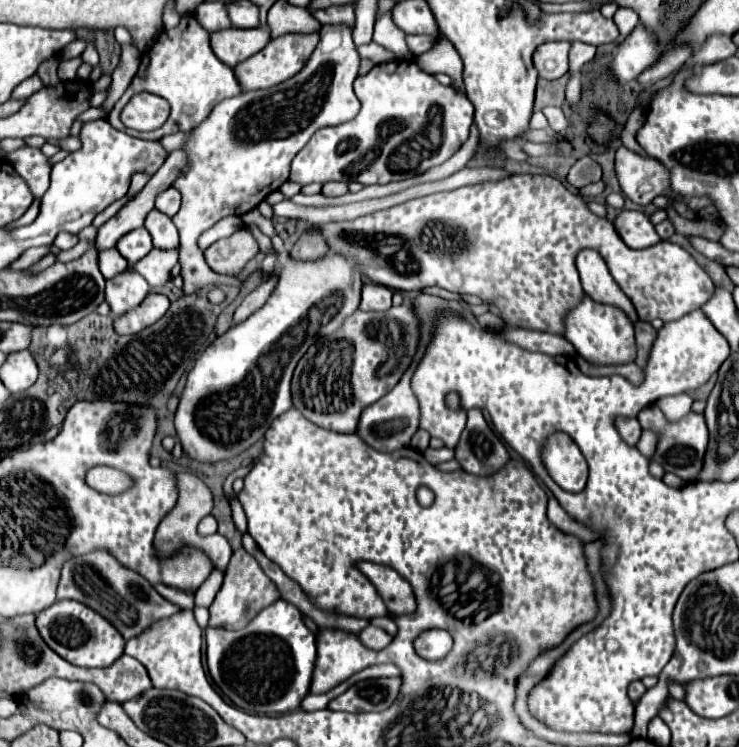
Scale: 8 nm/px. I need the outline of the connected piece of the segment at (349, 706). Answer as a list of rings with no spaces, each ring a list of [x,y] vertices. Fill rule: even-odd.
[[[383,677],[383,679],[367,679],[343,695],[329,703],[331,711],[347,711],[347,713],[361,713],[361,711],[385,711],[397,699],[401,687],[401,677]]]

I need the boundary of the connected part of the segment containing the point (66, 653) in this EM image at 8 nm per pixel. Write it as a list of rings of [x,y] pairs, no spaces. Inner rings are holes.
[[[55,601],[51,607],[43,609],[35,621],[43,641],[65,661],[79,667],[107,667],[119,655],[123,655],[125,639],[107,623],[97,611],[77,601]]]

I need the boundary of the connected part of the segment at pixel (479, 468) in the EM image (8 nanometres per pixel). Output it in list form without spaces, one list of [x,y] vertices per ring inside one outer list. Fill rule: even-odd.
[[[481,409],[467,413],[467,425],[455,447],[455,459],[463,471],[473,475],[491,475],[509,461],[505,445],[491,431]]]

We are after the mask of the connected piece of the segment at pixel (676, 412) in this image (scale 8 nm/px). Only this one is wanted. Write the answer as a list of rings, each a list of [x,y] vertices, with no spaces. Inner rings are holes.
[[[679,393],[679,395],[671,395],[671,397],[659,399],[657,407],[665,413],[669,421],[678,421],[691,411],[691,403],[693,403],[693,399],[687,393]]]

